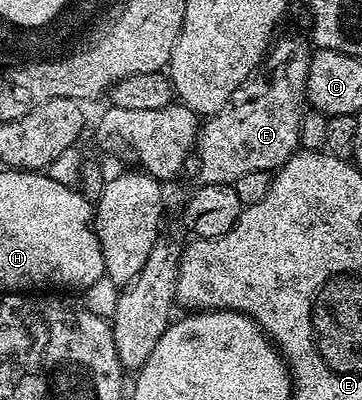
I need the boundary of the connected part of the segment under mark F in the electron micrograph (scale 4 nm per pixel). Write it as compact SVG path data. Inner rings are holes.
M305 37L280 38L273 43L268 56L262 59L262 65L242 85L240 97L231 101L219 114L211 114L201 123L198 140L192 151L192 166L194 162L199 183L225 186L240 180L240 176L248 172L277 171L299 149L298 133L304 113L304 87L312 46Z

